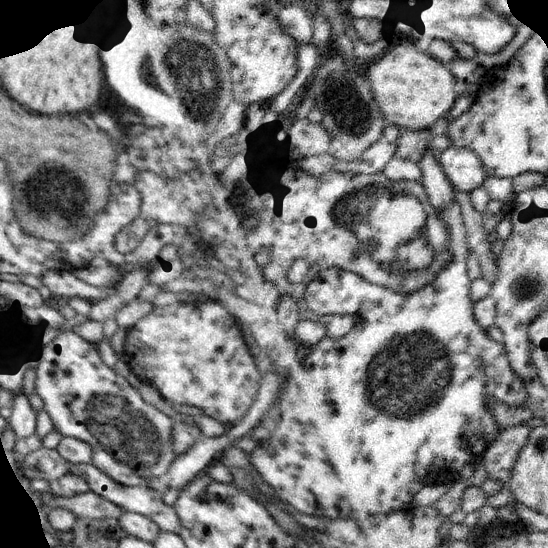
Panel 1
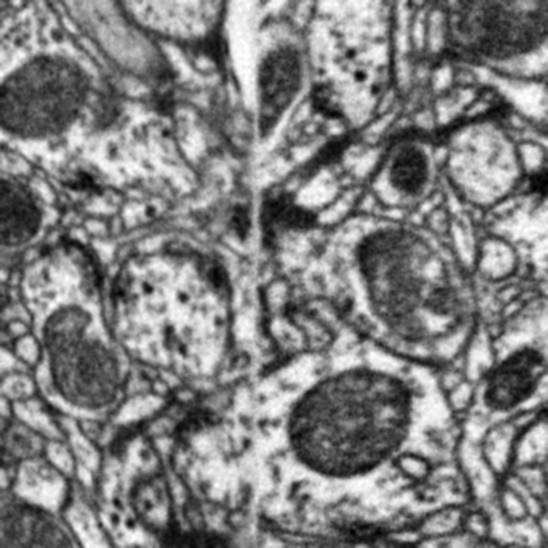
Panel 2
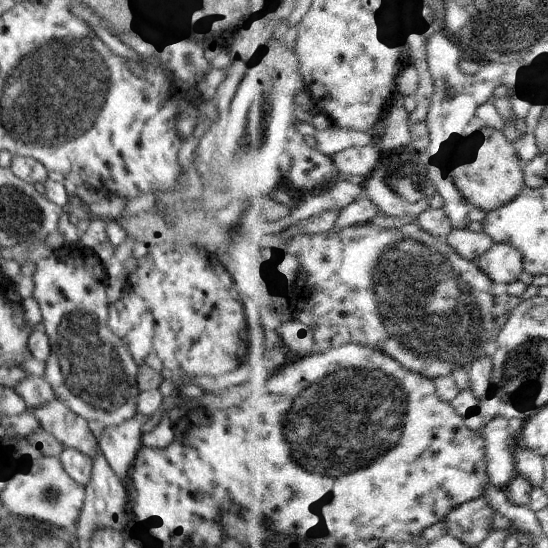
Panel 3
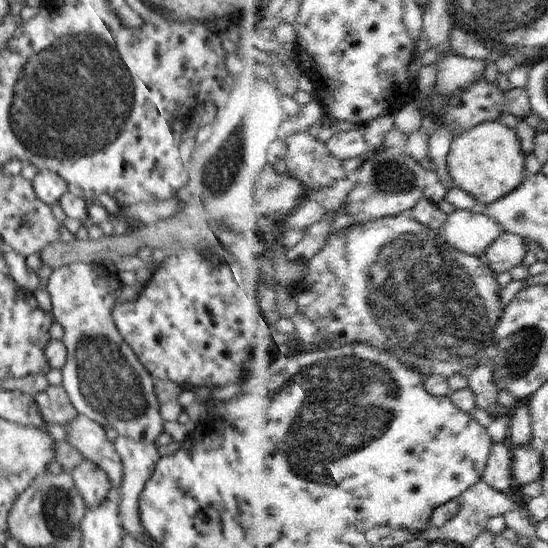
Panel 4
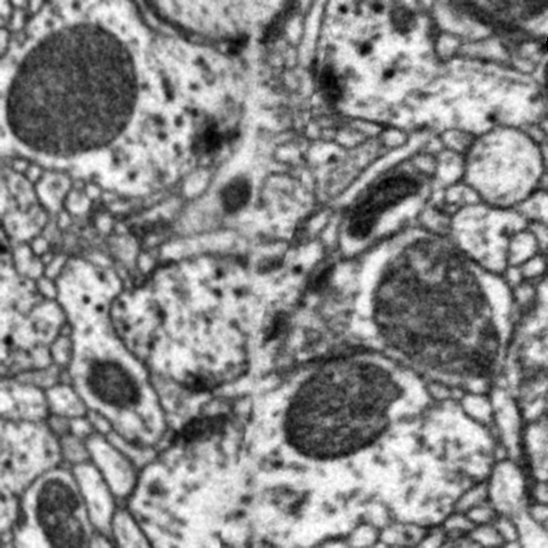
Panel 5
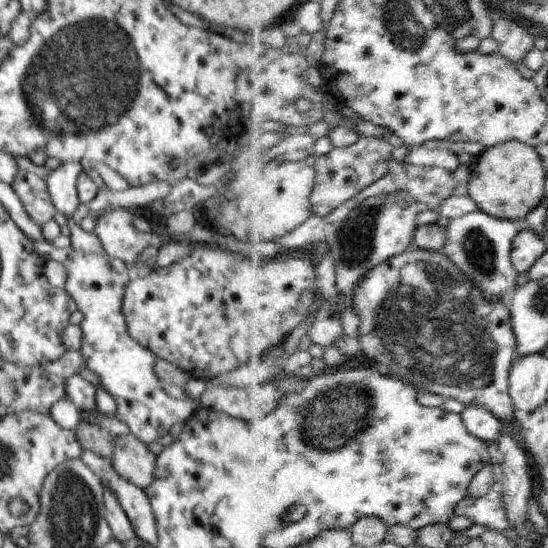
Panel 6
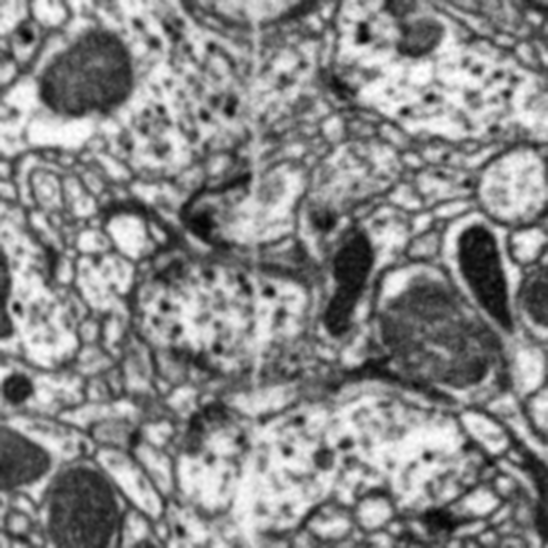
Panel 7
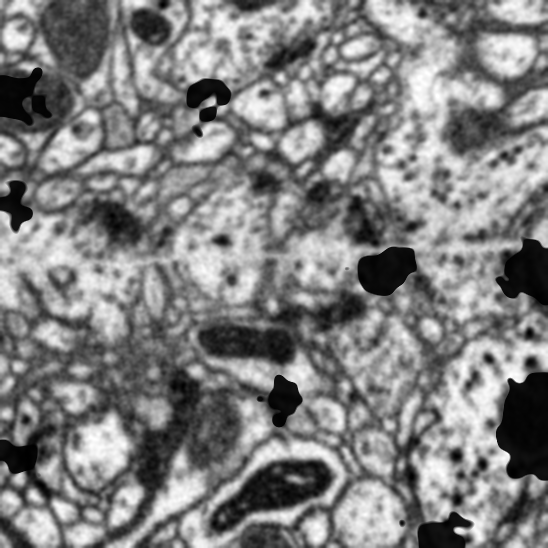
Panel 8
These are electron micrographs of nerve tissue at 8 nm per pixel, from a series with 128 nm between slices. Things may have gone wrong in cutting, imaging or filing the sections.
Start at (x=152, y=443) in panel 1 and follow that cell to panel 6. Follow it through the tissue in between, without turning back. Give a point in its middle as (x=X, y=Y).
(x=98, y=283)

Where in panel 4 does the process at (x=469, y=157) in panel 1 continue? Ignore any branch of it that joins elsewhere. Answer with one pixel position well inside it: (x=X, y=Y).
(x=510, y=252)

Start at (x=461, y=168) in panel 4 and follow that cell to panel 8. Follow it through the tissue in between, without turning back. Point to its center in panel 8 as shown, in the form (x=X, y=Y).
(x=371, y=520)

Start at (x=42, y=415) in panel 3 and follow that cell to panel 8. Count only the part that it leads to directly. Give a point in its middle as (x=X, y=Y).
(x=56, y=193)

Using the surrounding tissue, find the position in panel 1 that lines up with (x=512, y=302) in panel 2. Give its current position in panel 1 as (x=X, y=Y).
(x=502, y=202)

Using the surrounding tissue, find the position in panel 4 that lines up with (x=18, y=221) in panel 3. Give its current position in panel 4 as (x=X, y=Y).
(x=24, y=232)

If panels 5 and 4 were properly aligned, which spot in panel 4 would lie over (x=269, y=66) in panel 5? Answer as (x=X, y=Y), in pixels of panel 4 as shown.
(x=264, y=46)

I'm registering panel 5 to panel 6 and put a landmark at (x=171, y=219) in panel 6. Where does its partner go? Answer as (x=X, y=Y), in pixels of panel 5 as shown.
(x=170, y=228)

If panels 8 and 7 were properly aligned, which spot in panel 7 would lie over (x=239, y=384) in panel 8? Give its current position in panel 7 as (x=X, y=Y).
(x=382, y=314)

